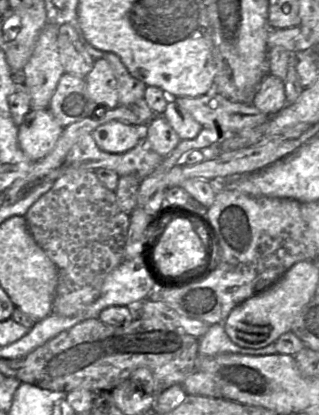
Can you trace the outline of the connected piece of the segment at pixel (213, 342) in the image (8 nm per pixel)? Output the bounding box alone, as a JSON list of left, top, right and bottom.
[199,323,276,357]

